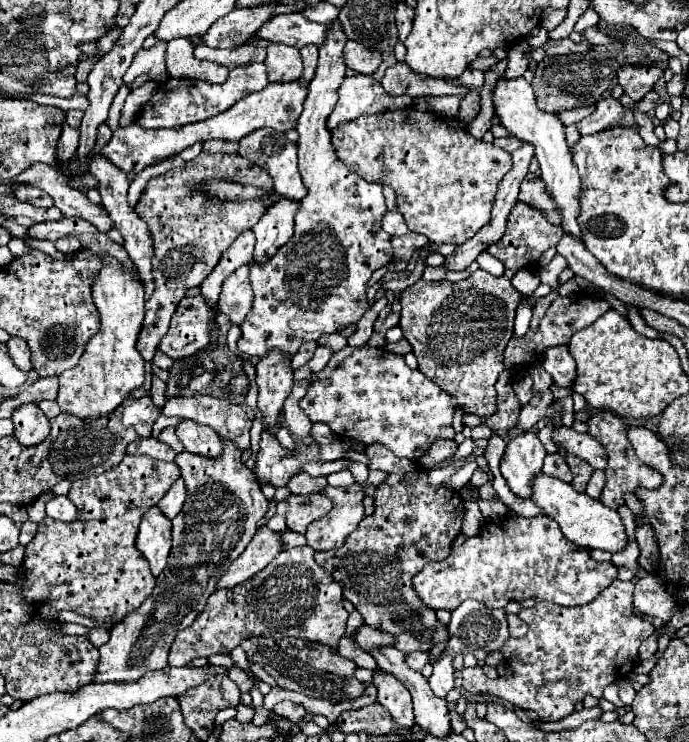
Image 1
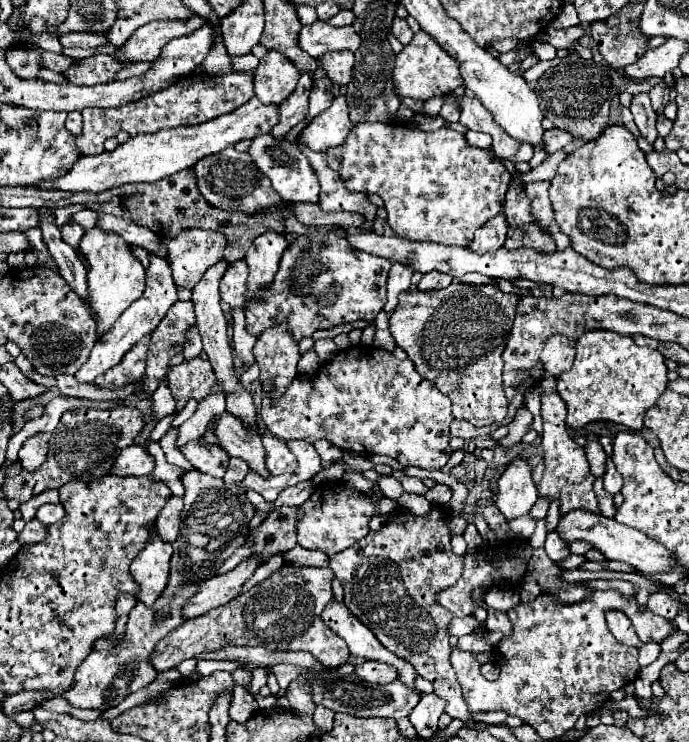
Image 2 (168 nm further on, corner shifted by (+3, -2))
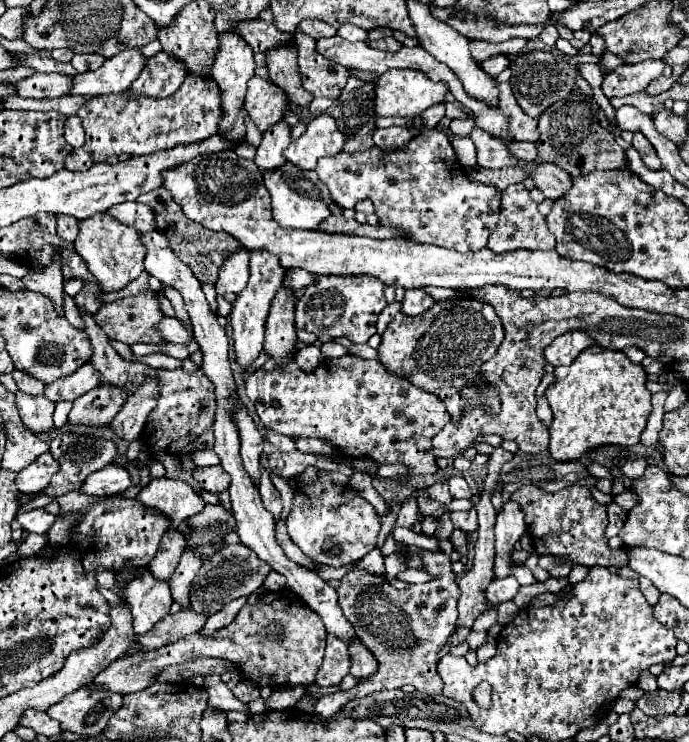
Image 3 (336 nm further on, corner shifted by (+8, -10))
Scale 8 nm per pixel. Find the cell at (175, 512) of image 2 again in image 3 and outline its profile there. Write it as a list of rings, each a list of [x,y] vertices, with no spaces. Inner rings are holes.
[[[168,530],[164,536],[162,536],[162,542],[160,542],[160,548],[158,548],[158,554],[154,556],[154,560],[148,564],[150,572],[156,576],[156,578],[162,578],[162,580],[168,580],[172,576],[172,572],[176,570],[178,566],[178,560],[184,552],[184,536],[178,532],[178,530]]]

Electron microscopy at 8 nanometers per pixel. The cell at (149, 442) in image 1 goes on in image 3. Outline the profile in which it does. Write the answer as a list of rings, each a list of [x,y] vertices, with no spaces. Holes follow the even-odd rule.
[[[108,464],[106,468],[92,472],[84,484],[82,492],[94,494],[94,496],[110,496],[110,494],[120,494],[132,486],[132,476],[128,468],[120,464]]]

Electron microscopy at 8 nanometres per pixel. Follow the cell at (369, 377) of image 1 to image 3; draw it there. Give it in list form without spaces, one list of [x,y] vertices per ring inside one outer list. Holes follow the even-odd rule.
[[[352,354],[324,360],[314,372],[302,372],[296,362],[284,370],[262,372],[256,370],[248,378],[248,398],[256,406],[256,414],[268,432],[278,432],[290,438],[322,438],[330,442],[344,458],[370,458],[378,464],[404,464],[410,474],[436,474],[438,464],[432,454],[430,440],[448,422],[444,402],[426,390],[412,386],[406,378],[392,374],[378,360],[364,360]]]

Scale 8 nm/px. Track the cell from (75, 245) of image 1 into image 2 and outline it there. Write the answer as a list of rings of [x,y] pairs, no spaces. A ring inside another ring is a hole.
[[[67,222],[67,224],[61,228],[61,234],[63,234],[63,240],[65,240],[69,246],[77,248],[79,242],[81,242],[81,238],[83,238],[83,234],[85,234],[85,230],[83,230],[79,224],[75,224],[75,222]]]

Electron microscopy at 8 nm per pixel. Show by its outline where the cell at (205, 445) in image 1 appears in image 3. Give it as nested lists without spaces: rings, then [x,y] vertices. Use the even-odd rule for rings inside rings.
[[[206,466],[206,468],[198,468],[194,470],[194,480],[208,492],[222,492],[228,488],[230,484],[230,476],[224,472],[224,468],[218,466]]]

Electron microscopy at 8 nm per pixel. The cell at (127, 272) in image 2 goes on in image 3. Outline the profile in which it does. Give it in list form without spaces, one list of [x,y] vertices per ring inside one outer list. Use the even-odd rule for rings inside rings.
[[[106,212],[94,214],[92,218],[86,218],[80,222],[80,232],[78,232],[78,238],[74,240],[74,248],[88,264],[88,270],[92,272],[92,276],[96,278],[104,294],[124,290],[144,270],[144,264],[142,264],[144,246],[140,242],[140,232],[120,224],[118,220],[110,218]]]

